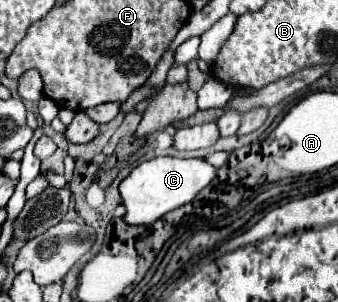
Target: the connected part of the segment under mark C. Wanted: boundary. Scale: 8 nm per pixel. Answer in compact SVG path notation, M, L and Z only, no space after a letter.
M156 157L152 161L144 161L136 169L132 169L132 173L120 183L122 203L126 205L124 219L130 225L150 225L166 213L190 203L216 177L218 169L210 165L206 159Z

